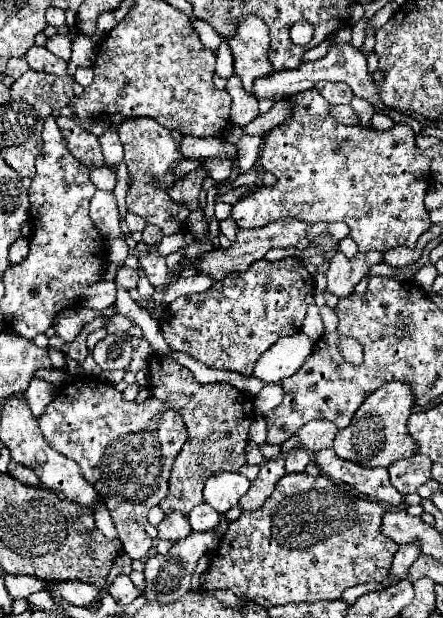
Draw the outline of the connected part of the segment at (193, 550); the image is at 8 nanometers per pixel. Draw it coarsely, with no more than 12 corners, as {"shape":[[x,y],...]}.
{"shape":[[191,532],[145,562],[147,600],[173,602],[191,590],[197,560],[215,532]]}

